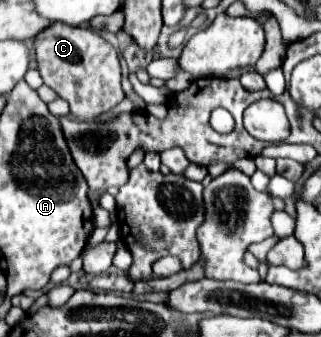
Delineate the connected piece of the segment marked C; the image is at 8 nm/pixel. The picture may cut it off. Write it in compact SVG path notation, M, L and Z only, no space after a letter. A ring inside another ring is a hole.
M62 22L52 24L52 28L46 28L36 38L36 58L44 84L64 98L70 104L72 116L80 120L92 120L100 116L100 112L106 112L124 100L124 92L120 88L122 70L118 52L90 28L74 28Z

